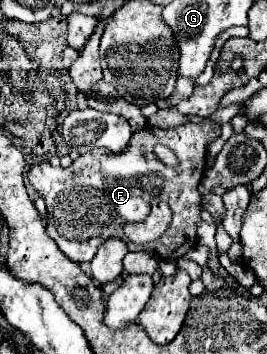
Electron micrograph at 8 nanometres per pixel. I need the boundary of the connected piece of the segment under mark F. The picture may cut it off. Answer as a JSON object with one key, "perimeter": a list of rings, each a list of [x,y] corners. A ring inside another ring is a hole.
{"perimeter":[[[185,123],[175,129],[145,127],[143,131],[133,133],[133,141],[121,153],[111,153],[103,147],[97,147],[97,151],[85,153],[75,159],[67,169],[53,167],[51,163],[33,165],[27,177],[47,203],[47,233],[55,239],[57,247],[75,263],[91,263],[97,247],[107,239],[121,239],[127,243],[129,251],[147,251],[163,259],[175,261],[187,255],[197,243],[197,223],[201,221],[203,197],[199,193],[199,183],[205,171],[205,147],[217,135],[219,127],[209,127],[209,123]],[[157,143],[175,151],[179,159],[175,167],[167,167],[153,153],[153,147]],[[87,193],[93,193],[93,211],[89,211],[89,215],[83,215],[83,211],[79,211],[81,203],[77,197]],[[159,195],[165,195],[165,203],[173,211],[169,235],[175,237],[161,239],[149,245],[131,243],[123,235],[123,225],[143,221],[149,215],[151,201]]]}

